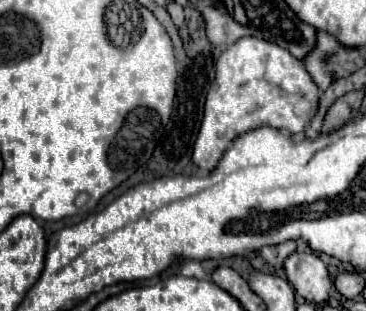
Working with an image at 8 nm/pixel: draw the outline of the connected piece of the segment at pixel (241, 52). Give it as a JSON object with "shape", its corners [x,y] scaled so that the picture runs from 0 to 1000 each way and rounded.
{"shape":[[[667,116],[623,148],[590,193],[590,251],[563,309],[525,521],[541,540],[579,547],[585,521],[607,502],[607,482],[617,482],[650,431],[705,405],[749,405],[787,431],[825,431],[863,347],[869,283],[847,264],[847,238],[825,225],[825,199],[749,135]]]}

